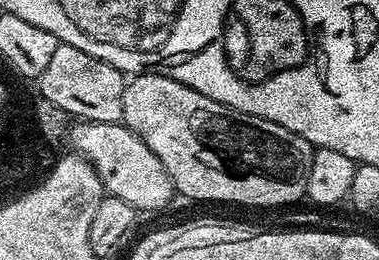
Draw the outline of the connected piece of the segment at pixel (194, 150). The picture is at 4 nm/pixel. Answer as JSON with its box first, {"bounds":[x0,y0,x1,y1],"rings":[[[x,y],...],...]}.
{"bounds":[122,74,313,206],"rings":[[[136,74],[127,82],[127,87],[123,93],[123,120],[122,125],[127,126],[133,133],[161,160],[165,172],[171,178],[171,185],[176,191],[179,190],[187,198],[196,198],[199,202],[236,202],[239,206],[287,206],[290,202],[295,202],[298,198],[302,199],[307,193],[307,181],[309,180],[309,164],[313,147],[297,132],[289,128],[281,128],[281,124],[273,124],[273,120],[265,120],[261,116],[246,114],[240,110],[229,108],[209,96],[201,96],[188,86],[182,86],[177,80],[166,78],[160,74]]]}

